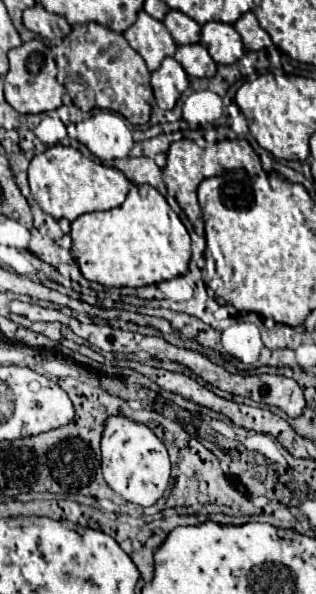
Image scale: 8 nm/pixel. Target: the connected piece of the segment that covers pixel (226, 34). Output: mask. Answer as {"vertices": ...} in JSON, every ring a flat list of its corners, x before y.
{"vertices":[[207,22,201,28,201,46,207,48,211,58,217,64,233,64,245,54,241,36,233,24,225,22]]}

